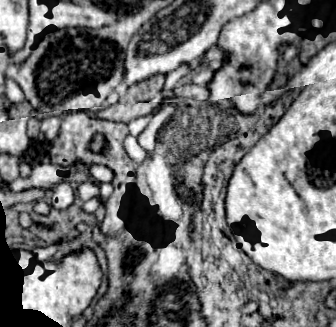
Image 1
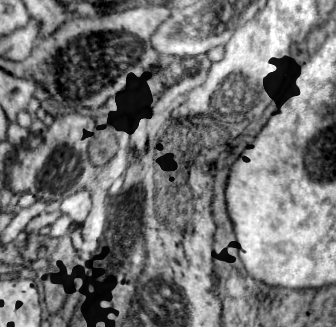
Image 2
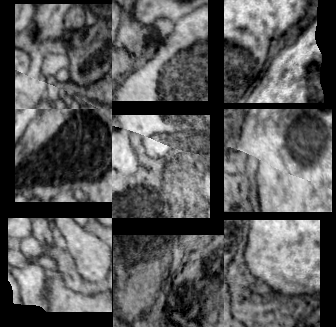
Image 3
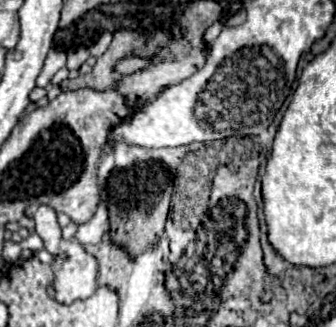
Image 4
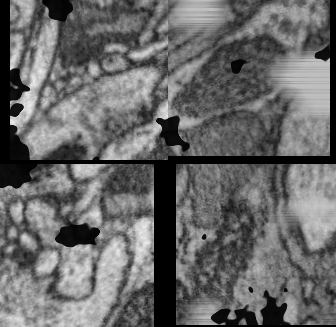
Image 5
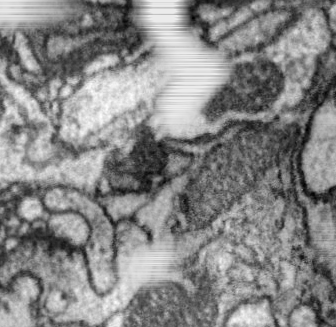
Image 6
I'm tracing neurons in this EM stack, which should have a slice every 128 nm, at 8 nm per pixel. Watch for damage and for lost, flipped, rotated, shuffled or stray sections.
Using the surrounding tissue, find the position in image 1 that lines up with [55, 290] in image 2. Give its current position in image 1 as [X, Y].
[73, 284]

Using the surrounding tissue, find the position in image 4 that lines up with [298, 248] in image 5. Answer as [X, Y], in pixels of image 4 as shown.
[298, 242]

